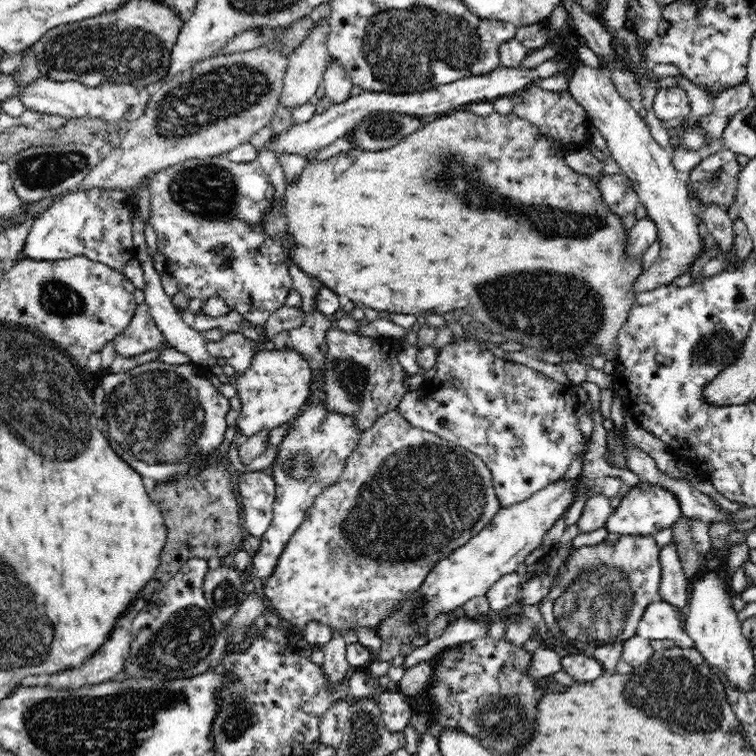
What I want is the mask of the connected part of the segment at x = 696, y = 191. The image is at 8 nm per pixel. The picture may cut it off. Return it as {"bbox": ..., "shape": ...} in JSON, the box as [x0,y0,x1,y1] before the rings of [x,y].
{"bbox":[686,146,740,210],"shape":[[[723,146],[716,153],[706,153],[686,182],[693,202],[714,203],[728,210],[735,202],[740,174],[737,154]]]}

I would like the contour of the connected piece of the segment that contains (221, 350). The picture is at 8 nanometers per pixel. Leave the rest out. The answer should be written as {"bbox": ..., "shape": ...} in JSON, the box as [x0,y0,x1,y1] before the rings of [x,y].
{"bbox":[206,333,260,374],"shape":[[[228,333],[219,341],[206,342],[206,348],[213,361],[218,358],[226,358],[227,364],[235,368],[235,372],[242,374],[250,366],[255,353],[260,349],[252,339],[246,338],[242,333]]]}

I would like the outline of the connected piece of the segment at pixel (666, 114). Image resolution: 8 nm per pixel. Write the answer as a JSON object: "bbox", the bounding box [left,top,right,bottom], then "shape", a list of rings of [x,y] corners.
{"bbox":[653,86,690,123],"shape":[[[678,86],[659,88],[653,106],[656,118],[667,123],[672,119],[686,119],[690,114],[690,100]]]}

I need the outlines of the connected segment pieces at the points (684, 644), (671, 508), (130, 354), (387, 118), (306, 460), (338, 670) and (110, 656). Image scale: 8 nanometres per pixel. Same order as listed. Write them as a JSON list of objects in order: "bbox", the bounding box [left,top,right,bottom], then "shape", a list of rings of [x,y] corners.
[{"bbox":[637,599,695,648],"shape":[[[662,599],[651,602],[638,623],[637,635],[650,641],[673,640],[679,648],[694,648],[695,643],[686,634],[685,612]]]},{"bbox":[604,481,683,536],"shape":[[[641,481],[621,498],[619,506],[613,510],[604,527],[608,529],[609,534],[655,536],[662,528],[674,525],[681,517],[683,513],[679,501],[670,489]]]},{"bbox":[113,303,164,358],"shape":[[[146,303],[138,304],[129,328],[113,340],[116,354],[126,358],[134,358],[148,350],[158,349],[164,342],[164,335],[157,329]]]},{"bbox":[348,112,424,152],"shape":[[[376,112],[364,118],[348,136],[356,149],[377,152],[396,147],[422,126],[424,122],[418,116]]]},{"bbox":[249,370,361,578],"shape":[[[312,370],[312,386],[310,396],[306,398],[307,408],[288,423],[287,434],[278,444],[276,462],[272,462],[266,470],[272,471],[276,483],[277,498],[273,505],[273,520],[267,532],[261,536],[259,549],[252,554],[253,564],[249,575],[256,578],[270,578],[277,570],[279,557],[290,543],[292,536],[306,520],[309,508],[314,504],[316,496],[328,485],[339,480],[346,459],[356,448],[361,431],[355,430],[351,416],[342,416],[335,412],[327,412],[323,408],[325,391],[323,390],[324,374],[314,376]]]},{"bbox":[322,629,354,684],"shape":[[[334,629],[332,640],[322,649],[324,652],[323,671],[331,684],[340,684],[342,678],[346,678],[354,672],[352,666],[348,663],[348,659],[346,659],[347,645],[344,642],[343,635],[343,632]]]},{"bbox":[47,628,132,690],"shape":[[[123,628],[115,629],[111,638],[98,648],[98,652],[90,656],[80,668],[68,668],[58,675],[47,675],[47,686],[56,690],[82,688],[88,684],[102,684],[115,680],[116,675],[123,669],[129,655],[132,636]]]}]

